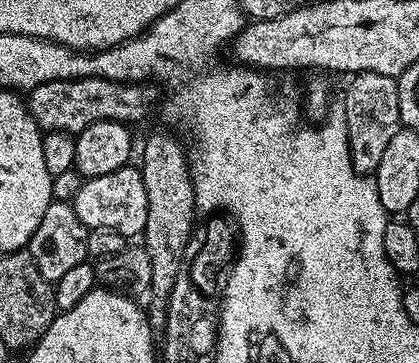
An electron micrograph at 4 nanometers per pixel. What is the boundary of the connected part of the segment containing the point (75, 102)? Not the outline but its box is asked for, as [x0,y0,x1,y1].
[27,78,158,135]

